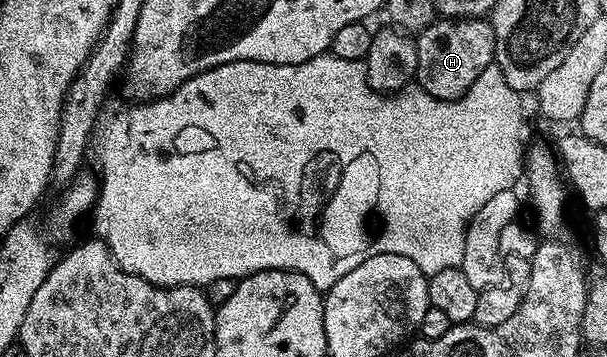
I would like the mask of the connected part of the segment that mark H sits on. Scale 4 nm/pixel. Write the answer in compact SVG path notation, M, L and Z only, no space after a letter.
M485 17L481 18L443 18L430 23L417 35L418 67L414 73L417 85L424 92L440 100L456 100L463 96L476 84L476 76L484 72L484 68L495 65L494 61L494 29Z

